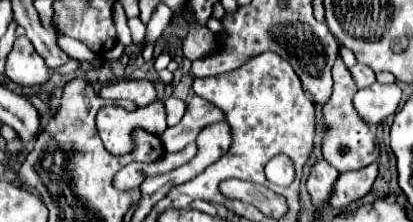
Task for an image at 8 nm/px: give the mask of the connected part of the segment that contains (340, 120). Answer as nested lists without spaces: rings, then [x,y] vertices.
[[[340,58],[336,60],[336,64],[332,68],[332,76],[334,76],[334,92],[332,92],[330,100],[324,104],[324,118],[326,118],[328,132],[322,142],[322,154],[324,154],[324,160],[330,162],[340,172],[360,170],[378,160],[378,140],[376,140],[374,132],[370,130],[370,124],[366,124],[358,116],[358,112],[352,104],[352,98],[358,88]]]

